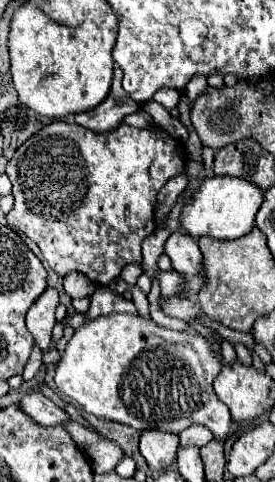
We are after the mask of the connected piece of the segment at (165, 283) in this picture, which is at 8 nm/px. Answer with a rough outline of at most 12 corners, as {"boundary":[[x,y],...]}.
{"boundary":[[159,272],[163,296],[175,296],[179,276],[173,272]]}

